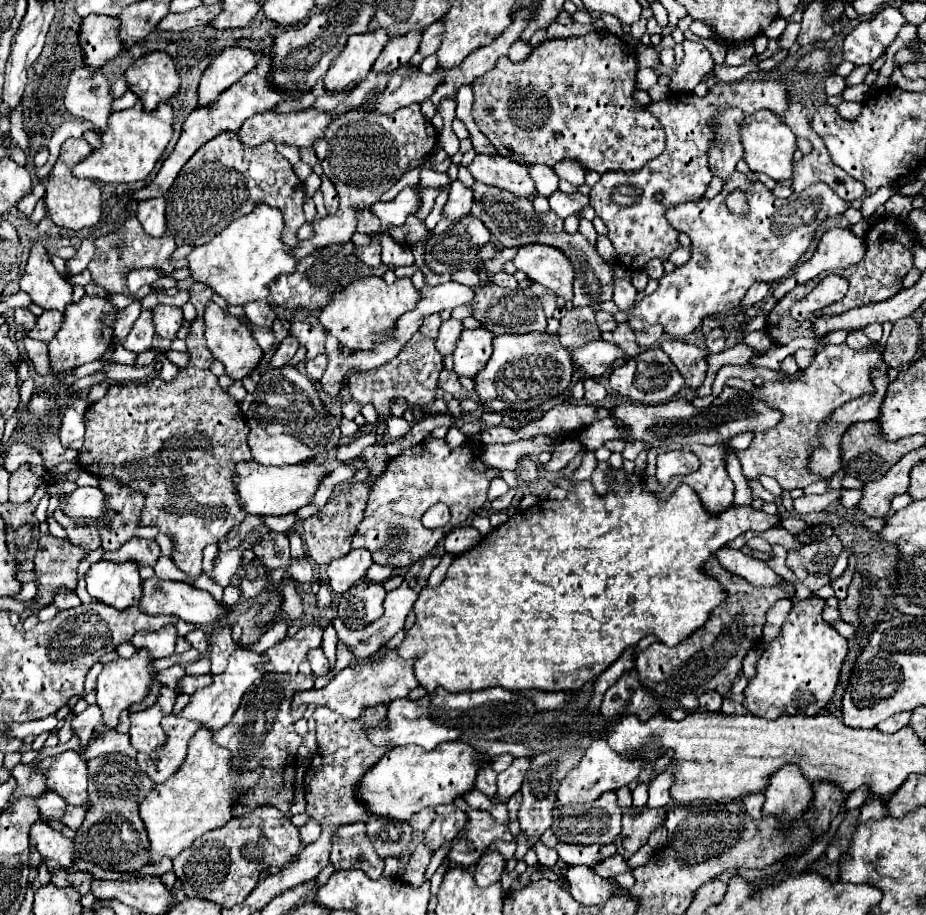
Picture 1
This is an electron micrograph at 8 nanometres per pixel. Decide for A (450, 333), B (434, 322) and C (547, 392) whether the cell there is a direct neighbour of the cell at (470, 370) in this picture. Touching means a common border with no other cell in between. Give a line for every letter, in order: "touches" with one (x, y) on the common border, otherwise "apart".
A: touches (457, 341)
B: apart
C: touches (490, 357)

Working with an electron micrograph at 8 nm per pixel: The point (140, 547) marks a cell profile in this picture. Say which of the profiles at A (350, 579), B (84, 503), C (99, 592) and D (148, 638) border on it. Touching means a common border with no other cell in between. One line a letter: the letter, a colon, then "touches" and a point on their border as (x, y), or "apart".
A: apart
B: apart
C: touches (122, 561)
D: apart

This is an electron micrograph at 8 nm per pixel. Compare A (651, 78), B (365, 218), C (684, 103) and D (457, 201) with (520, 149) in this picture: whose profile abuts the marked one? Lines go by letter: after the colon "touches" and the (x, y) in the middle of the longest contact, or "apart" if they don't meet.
A: touches (636, 78)
B: apart
C: touches (652, 159)
D: apart

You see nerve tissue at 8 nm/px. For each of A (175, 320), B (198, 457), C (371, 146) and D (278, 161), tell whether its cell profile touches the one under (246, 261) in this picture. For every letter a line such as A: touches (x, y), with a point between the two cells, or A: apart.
A: apart
B: touches (207, 285)
C: touches (295, 254)
D: touches (249, 213)

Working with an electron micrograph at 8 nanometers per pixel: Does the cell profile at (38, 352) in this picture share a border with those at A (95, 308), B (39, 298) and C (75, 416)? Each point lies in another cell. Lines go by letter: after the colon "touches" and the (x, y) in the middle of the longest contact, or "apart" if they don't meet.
A: touches (49, 356)
B: apart
C: apart

